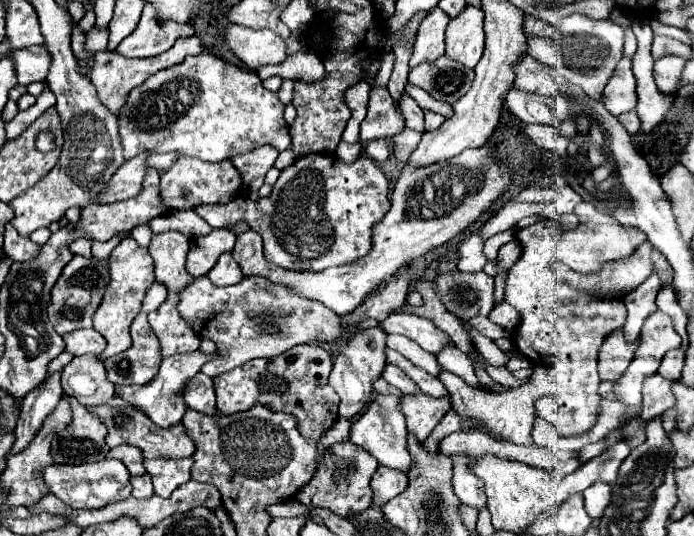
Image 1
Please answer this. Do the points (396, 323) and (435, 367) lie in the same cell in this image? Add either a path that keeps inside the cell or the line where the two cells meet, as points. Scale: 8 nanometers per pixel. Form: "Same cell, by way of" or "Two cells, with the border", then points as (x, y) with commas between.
Two cells, with the border (386, 333), (406, 336), (407, 338), (413, 340), (413, 342), (416, 342), (424, 351), (430, 352), (431, 354), (434, 354), (437, 357)

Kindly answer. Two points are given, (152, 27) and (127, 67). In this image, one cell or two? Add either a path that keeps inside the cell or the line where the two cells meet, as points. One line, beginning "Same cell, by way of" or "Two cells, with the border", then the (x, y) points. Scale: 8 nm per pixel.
Two cells, with the border (114, 53), (120, 54), (125, 58), (158, 56), (169, 50), (179, 38), (188, 38), (195, 35)

